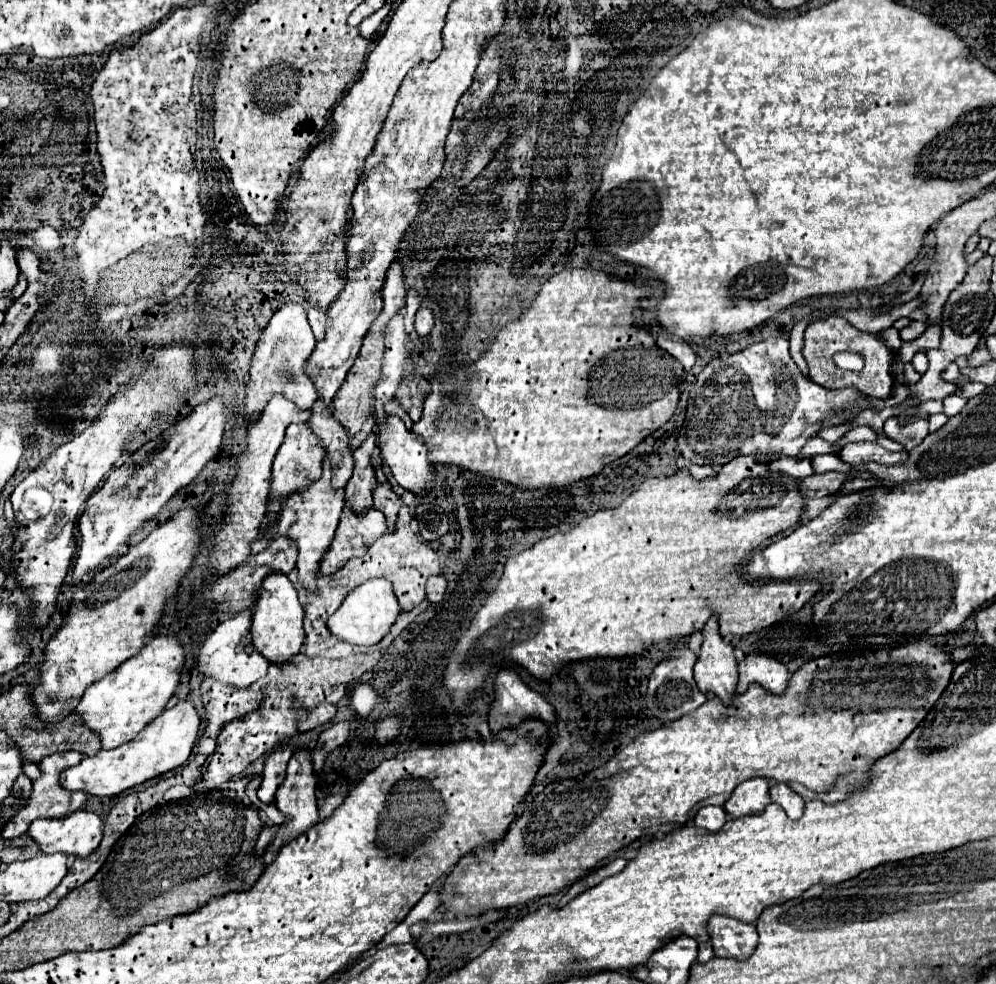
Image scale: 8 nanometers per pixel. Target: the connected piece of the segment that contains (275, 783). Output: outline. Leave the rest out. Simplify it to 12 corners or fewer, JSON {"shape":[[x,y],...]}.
{"shape":[[283,747],[267,757],[263,783],[257,791],[265,805],[285,779],[293,751]]}

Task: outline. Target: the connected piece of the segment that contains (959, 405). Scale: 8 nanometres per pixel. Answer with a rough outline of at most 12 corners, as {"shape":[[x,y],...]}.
{"shape":[[951,395],[943,401],[943,413],[953,417],[961,413],[967,399]]}

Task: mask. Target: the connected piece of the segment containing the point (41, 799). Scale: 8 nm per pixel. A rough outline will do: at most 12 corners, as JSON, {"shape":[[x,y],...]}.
{"shape":[[83,753],[39,763],[27,805],[5,823],[5,839],[27,833],[37,817],[65,817],[83,807],[83,791],[59,785],[59,773]]}

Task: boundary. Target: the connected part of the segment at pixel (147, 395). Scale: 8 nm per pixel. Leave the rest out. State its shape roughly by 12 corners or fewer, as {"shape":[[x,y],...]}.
{"shape":[[191,341],[151,359],[13,489],[13,565],[45,627],[85,501],[197,389]]}

